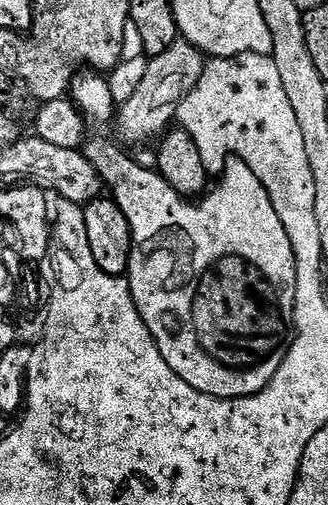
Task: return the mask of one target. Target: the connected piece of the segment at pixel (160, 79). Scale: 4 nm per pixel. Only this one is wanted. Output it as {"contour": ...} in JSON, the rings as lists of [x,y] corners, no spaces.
{"contour":[[[182,38],[173,42],[169,50],[165,50],[165,54],[150,57],[147,61],[148,69],[145,78],[139,83],[137,90],[130,95],[129,100],[118,105],[117,125],[119,124],[120,136],[118,139],[120,141],[147,140],[150,136],[158,137],[166,132],[176,115],[179,103],[199,81],[204,63],[204,53]]]}

